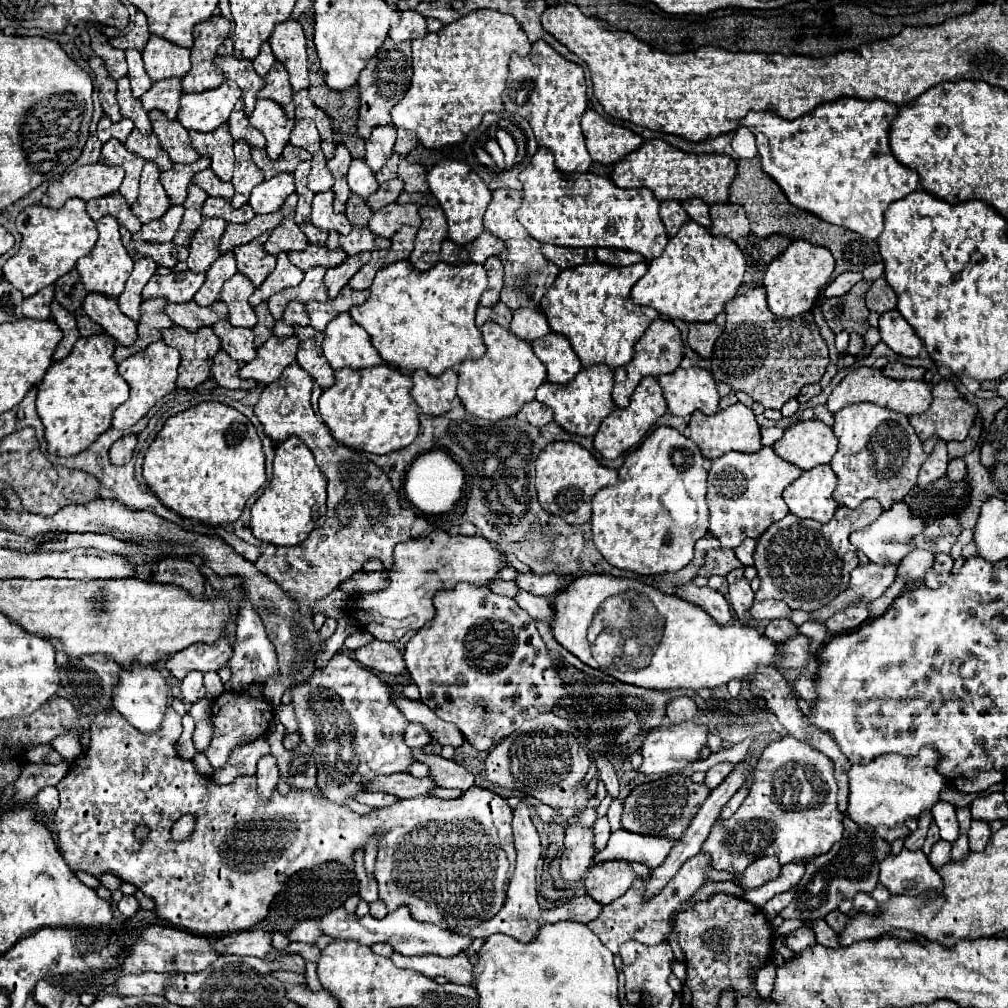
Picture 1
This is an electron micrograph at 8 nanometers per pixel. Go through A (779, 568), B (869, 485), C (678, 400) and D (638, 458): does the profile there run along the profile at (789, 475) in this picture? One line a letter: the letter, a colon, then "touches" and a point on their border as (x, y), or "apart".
A: touches (770, 525)
B: apart
C: apart
D: touches (707, 503)

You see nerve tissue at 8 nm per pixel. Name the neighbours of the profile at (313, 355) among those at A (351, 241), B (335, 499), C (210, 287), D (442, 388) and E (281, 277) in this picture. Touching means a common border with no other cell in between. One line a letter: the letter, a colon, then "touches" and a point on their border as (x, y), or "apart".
A: apart
B: touches (305, 370)
C: apart
D: apart
E: apart

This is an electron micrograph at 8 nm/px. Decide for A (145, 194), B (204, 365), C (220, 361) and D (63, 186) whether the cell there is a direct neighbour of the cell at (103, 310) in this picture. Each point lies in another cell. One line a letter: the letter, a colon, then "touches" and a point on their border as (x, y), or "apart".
A: apart
B: apart
C: apart
D: apart

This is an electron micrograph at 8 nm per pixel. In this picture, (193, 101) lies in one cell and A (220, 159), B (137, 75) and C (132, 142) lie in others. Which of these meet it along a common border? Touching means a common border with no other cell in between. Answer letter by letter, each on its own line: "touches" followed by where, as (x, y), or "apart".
A: touches (207, 131)
B: apart
C: apart

